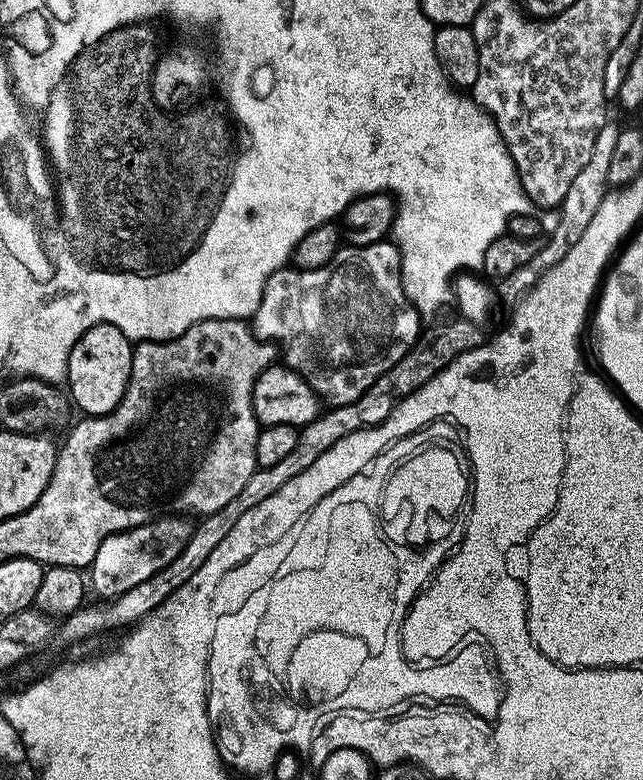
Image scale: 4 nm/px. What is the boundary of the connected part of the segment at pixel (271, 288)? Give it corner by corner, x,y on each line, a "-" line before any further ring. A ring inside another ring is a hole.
381,242
370,246
362,246
361,248
341,247
334,254
332,260
320,269
299,271
292,266
281,268
279,272
274,273
266,282
264,293
262,294
262,302
258,306
254,317
254,331
261,340
275,342
282,353
283,363
291,368
292,371
297,372
318,396
327,401
329,405
335,406
338,404
349,404
357,400
362,393
370,390
370,386
374,386
374,382
378,382
378,378
382,378
382,374
386,374
386,370
390,370
390,366
394,366
394,362
402,359
416,344
416,340
422,331
422,321
419,310
412,305
404,293
402,278
400,277
400,249
396,247
395,243

